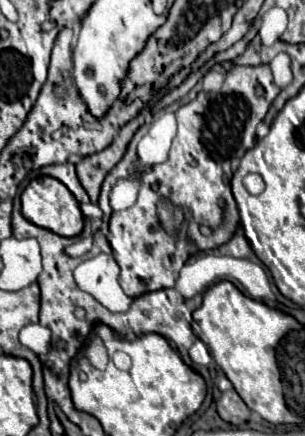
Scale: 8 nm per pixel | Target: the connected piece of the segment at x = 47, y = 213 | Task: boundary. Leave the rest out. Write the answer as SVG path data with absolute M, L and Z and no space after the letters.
M53 177L31 179L27 189L21 193L21 205L23 217L37 227L49 229L61 237L77 237L83 231L83 213L79 209L79 203L75 201L75 197L71 197L71 191Z

